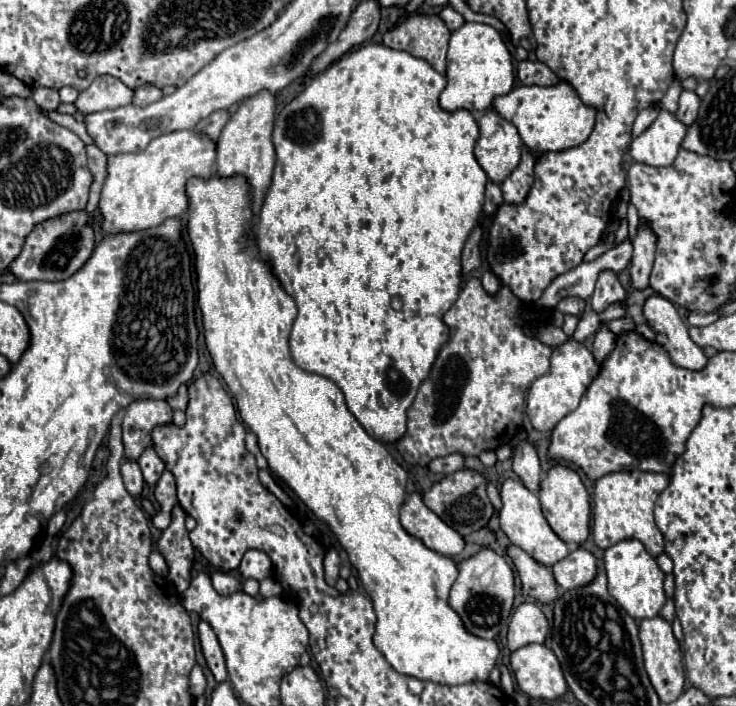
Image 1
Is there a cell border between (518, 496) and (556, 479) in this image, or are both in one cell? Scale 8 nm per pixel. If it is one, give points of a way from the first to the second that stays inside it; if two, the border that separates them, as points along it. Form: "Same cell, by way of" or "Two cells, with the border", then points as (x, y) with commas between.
Two cells, with the border (538, 494), (542, 512), (545, 519), (547, 519), (547, 523), (555, 532), (555, 535), (570, 546)

